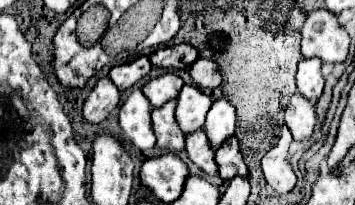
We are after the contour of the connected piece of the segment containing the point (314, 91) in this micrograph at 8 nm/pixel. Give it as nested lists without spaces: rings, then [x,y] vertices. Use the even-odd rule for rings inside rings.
[[[300,59],[298,63],[298,91],[306,97],[312,99],[312,103],[318,101],[318,97],[322,95],[324,89],[324,79],[320,73],[320,59]]]

